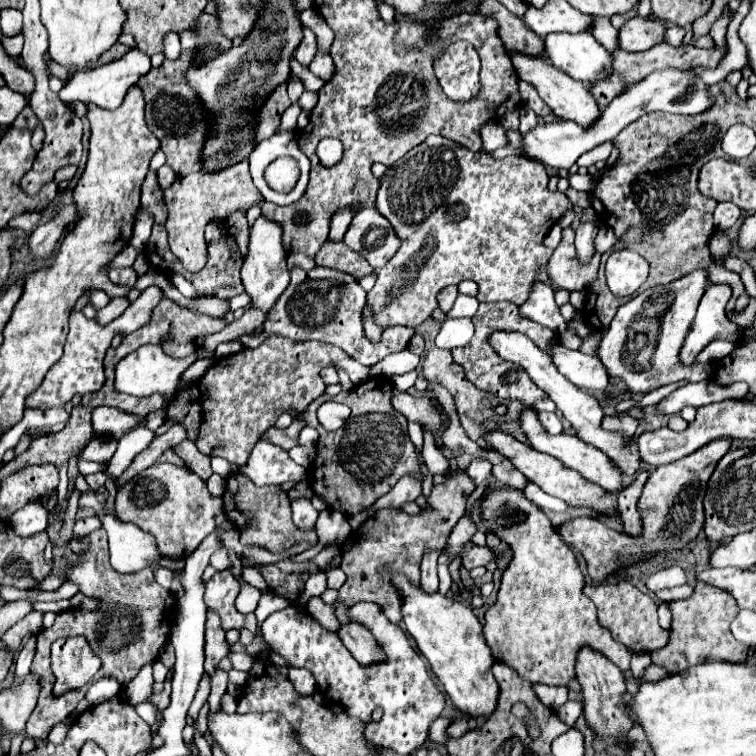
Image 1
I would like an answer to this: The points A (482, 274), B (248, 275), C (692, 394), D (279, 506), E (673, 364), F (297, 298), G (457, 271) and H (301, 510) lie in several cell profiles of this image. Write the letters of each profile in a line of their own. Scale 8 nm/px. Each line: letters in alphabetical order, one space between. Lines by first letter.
A G
B
C
D
E
F
H

